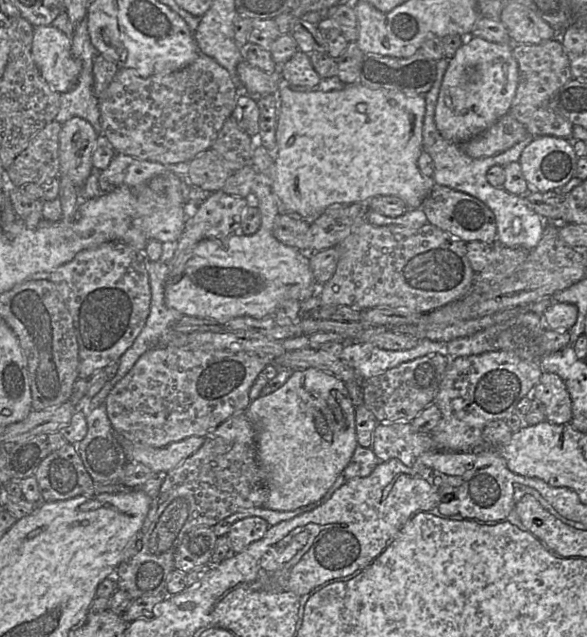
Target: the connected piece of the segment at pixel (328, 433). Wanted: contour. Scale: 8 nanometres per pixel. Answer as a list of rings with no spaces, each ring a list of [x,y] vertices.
[[[319,369],[292,371],[283,386],[251,401],[244,412],[255,431],[257,463],[267,488],[266,509],[294,511],[320,500],[358,445],[355,406],[345,383]]]

